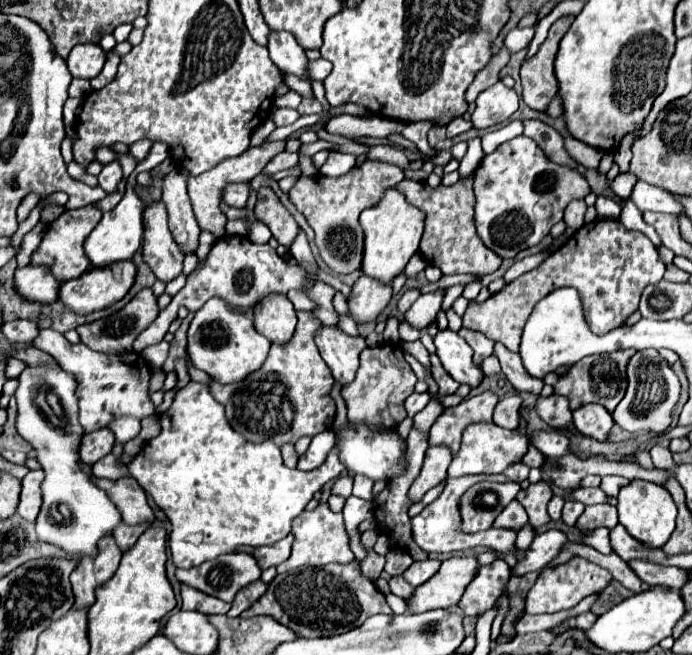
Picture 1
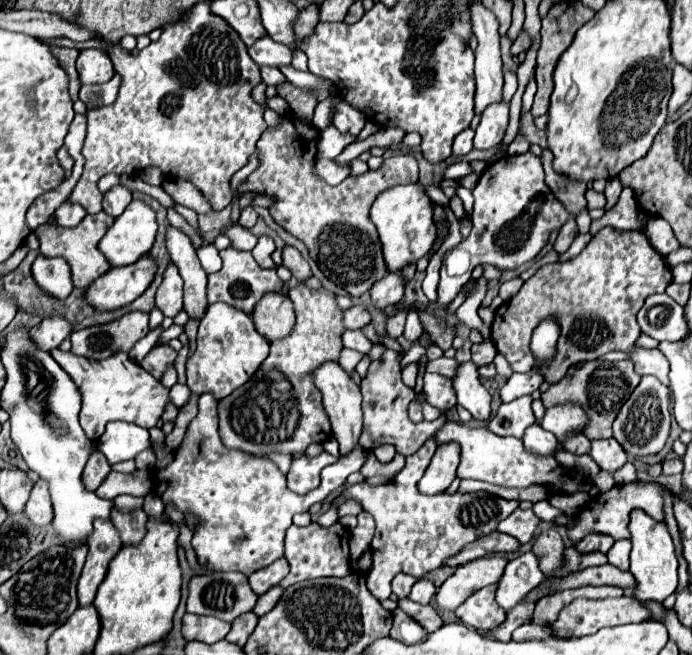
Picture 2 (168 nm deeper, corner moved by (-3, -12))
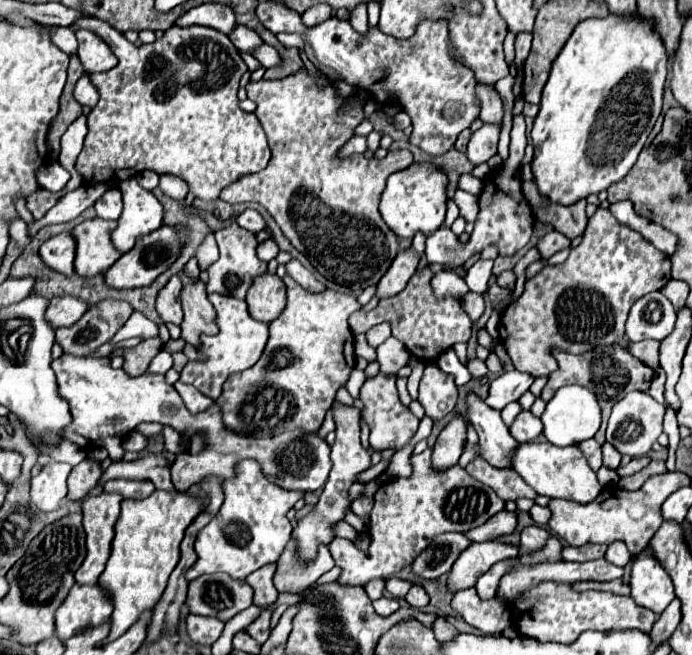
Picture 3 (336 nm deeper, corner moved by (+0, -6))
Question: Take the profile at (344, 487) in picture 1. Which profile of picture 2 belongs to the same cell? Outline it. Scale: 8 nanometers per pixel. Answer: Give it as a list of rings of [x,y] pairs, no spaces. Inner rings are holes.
[[[431,436],[415,454],[411,454],[407,458],[405,468],[389,482],[389,484],[381,484],[381,486],[369,486],[367,482],[355,484],[355,486],[347,486],[331,504],[339,506],[345,500],[357,500],[365,512],[373,514],[377,530],[375,530],[375,538],[371,542],[371,550],[373,550],[373,568],[367,572],[367,586],[371,590],[373,596],[377,596],[377,600],[385,600],[391,594],[391,580],[395,574],[405,572],[411,574],[415,578],[423,578],[427,572],[437,570],[445,564],[445,560],[449,560],[449,556],[457,556],[457,552],[461,552],[461,548],[465,548],[465,544],[471,544],[473,540],[477,540],[479,536],[485,536],[489,532],[493,532],[497,528],[497,524],[501,520],[505,520],[517,506],[517,500],[505,500],[487,492],[475,492],[475,494],[441,494],[441,496],[423,496],[417,490],[417,480],[421,480],[425,468],[429,466],[433,454],[437,450],[437,442],[435,436]]]

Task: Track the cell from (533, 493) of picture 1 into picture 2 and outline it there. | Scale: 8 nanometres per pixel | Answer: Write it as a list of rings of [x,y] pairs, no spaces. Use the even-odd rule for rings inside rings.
[[[517,508],[509,518],[505,518],[497,526],[497,530],[505,532],[505,534],[511,534],[517,540],[521,540],[521,544],[525,544],[525,542],[529,542],[533,538],[539,522],[541,522],[541,518],[535,516],[533,510],[521,510],[521,508]]]

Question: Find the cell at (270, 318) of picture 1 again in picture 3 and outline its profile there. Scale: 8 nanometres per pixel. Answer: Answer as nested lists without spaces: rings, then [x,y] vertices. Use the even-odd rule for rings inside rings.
[[[262,274],[254,278],[246,294],[248,312],[260,322],[272,322],[286,306],[286,286],[276,274]]]

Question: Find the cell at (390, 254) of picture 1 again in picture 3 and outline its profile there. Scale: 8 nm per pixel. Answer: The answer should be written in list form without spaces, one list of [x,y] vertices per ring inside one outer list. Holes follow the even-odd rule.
[[[414,162],[388,178],[386,190],[380,198],[380,214],[388,224],[388,228],[398,238],[412,238],[418,230],[422,230],[428,236],[430,232],[438,230],[444,224],[446,200],[448,200],[446,186],[448,176],[442,168],[438,168],[432,162]]]

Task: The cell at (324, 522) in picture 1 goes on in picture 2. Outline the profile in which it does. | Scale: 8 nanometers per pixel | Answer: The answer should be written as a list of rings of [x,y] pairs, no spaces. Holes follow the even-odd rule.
[[[311,522],[309,526],[291,526],[285,536],[285,558],[291,566],[291,572],[281,580],[281,586],[287,588],[295,582],[303,582],[307,578],[321,578],[321,576],[347,576],[351,572],[351,558],[349,558],[349,528],[341,522],[333,526],[321,526]]]

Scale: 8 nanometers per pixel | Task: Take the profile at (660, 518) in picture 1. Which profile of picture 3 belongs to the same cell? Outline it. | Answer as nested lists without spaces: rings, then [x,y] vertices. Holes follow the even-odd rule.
[[[648,548],[634,556],[630,586],[634,602],[646,610],[652,610],[654,614],[662,614],[664,608],[674,600],[670,576],[660,566],[660,562],[648,554]]]

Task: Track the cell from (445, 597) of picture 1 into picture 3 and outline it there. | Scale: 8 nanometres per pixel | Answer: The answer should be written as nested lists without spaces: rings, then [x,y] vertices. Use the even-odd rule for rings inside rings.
[[[488,540],[488,542],[472,544],[456,558],[456,562],[450,570],[448,586],[452,590],[472,588],[474,582],[484,572],[488,572],[492,564],[496,564],[500,560],[518,558],[518,554],[520,554],[518,546],[506,544],[506,542],[500,542],[500,540]]]

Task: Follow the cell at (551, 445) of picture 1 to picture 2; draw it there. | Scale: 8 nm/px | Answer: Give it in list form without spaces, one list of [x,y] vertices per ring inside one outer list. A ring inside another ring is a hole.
[[[533,424],[527,428],[525,436],[523,436],[523,444],[529,452],[537,454],[537,456],[551,456],[557,450],[557,438],[551,432],[545,432],[539,424]]]

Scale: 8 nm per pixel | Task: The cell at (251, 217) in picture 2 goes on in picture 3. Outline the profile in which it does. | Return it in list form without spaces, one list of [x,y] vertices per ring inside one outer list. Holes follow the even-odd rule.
[[[252,208],[244,210],[244,212],[238,216],[238,220],[236,220],[236,222],[238,222],[242,228],[250,230],[250,232],[260,232],[260,230],[264,230],[264,228],[266,228],[264,218],[262,218],[256,210],[252,210]]]

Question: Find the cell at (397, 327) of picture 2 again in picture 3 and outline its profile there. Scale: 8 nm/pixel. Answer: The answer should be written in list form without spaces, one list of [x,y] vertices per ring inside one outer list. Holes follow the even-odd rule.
[[[380,324],[380,326],[374,326],[366,332],[366,342],[374,348],[378,348],[386,338],[390,338],[390,326],[388,324]]]

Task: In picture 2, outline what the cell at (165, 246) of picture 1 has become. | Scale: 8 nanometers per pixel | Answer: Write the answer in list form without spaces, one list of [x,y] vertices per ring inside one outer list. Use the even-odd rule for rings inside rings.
[[[173,262],[167,264],[167,270],[163,274],[163,282],[157,288],[155,304],[165,316],[177,316],[177,312],[183,308],[183,280],[177,272],[177,266]]]

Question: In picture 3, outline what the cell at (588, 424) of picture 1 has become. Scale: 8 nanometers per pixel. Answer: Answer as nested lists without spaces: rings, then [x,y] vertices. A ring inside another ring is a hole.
[[[606,442],[606,444],[602,444],[602,452],[604,452],[604,466],[616,470],[620,466],[620,460],[622,460],[622,456],[618,454],[618,450],[614,450],[614,446],[610,446]]]

